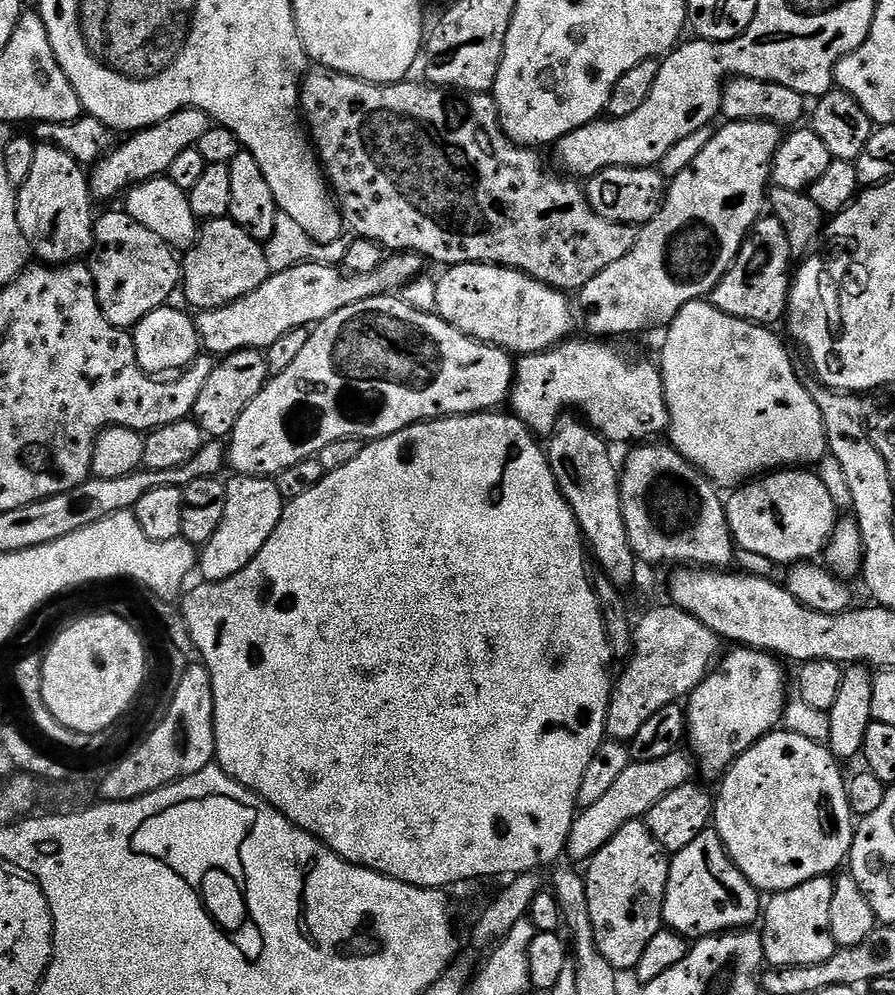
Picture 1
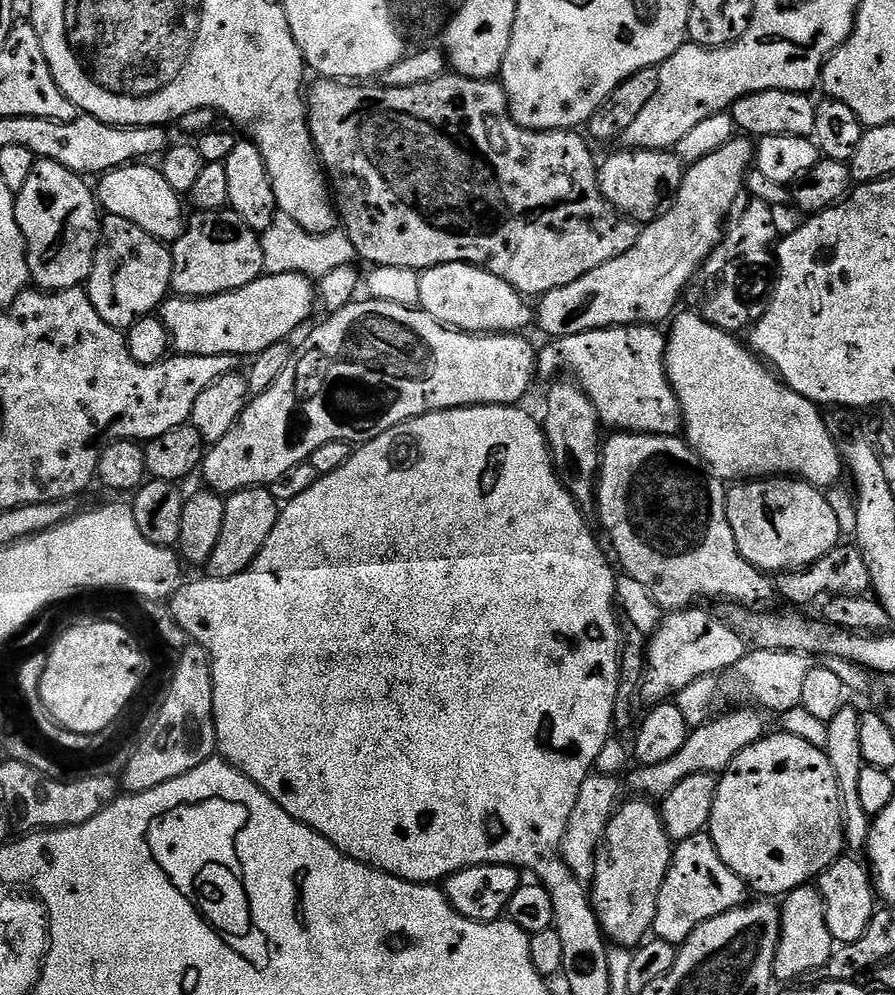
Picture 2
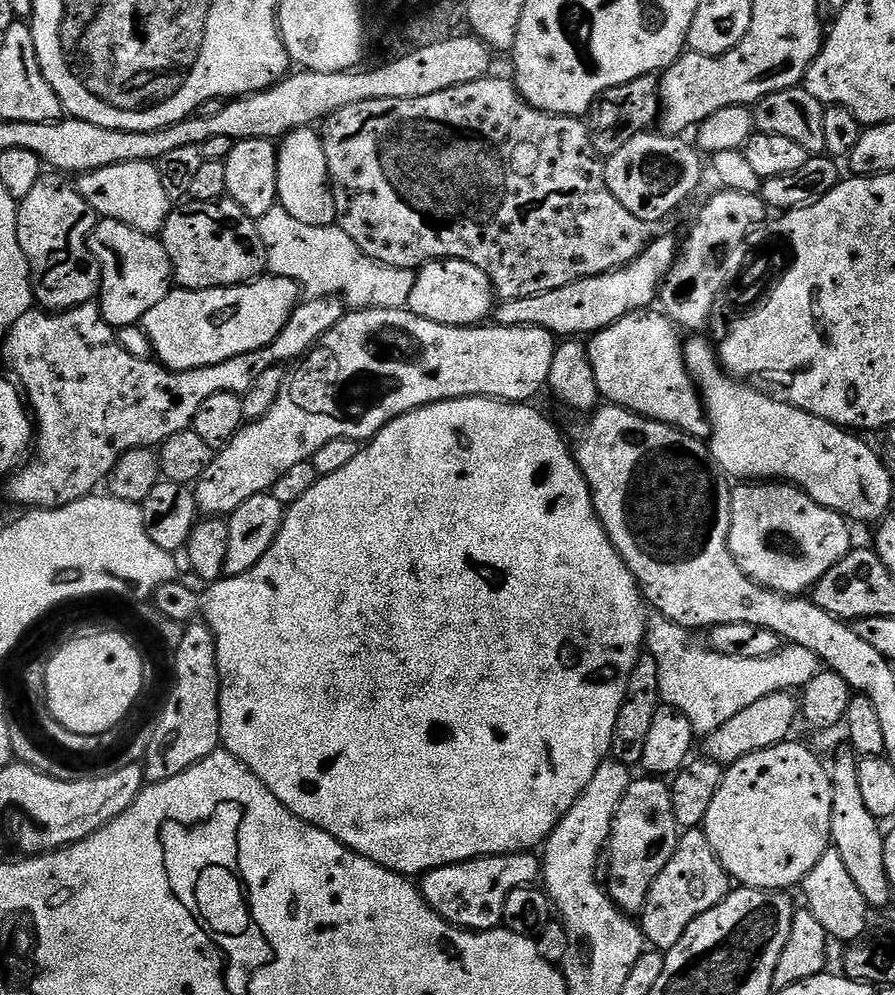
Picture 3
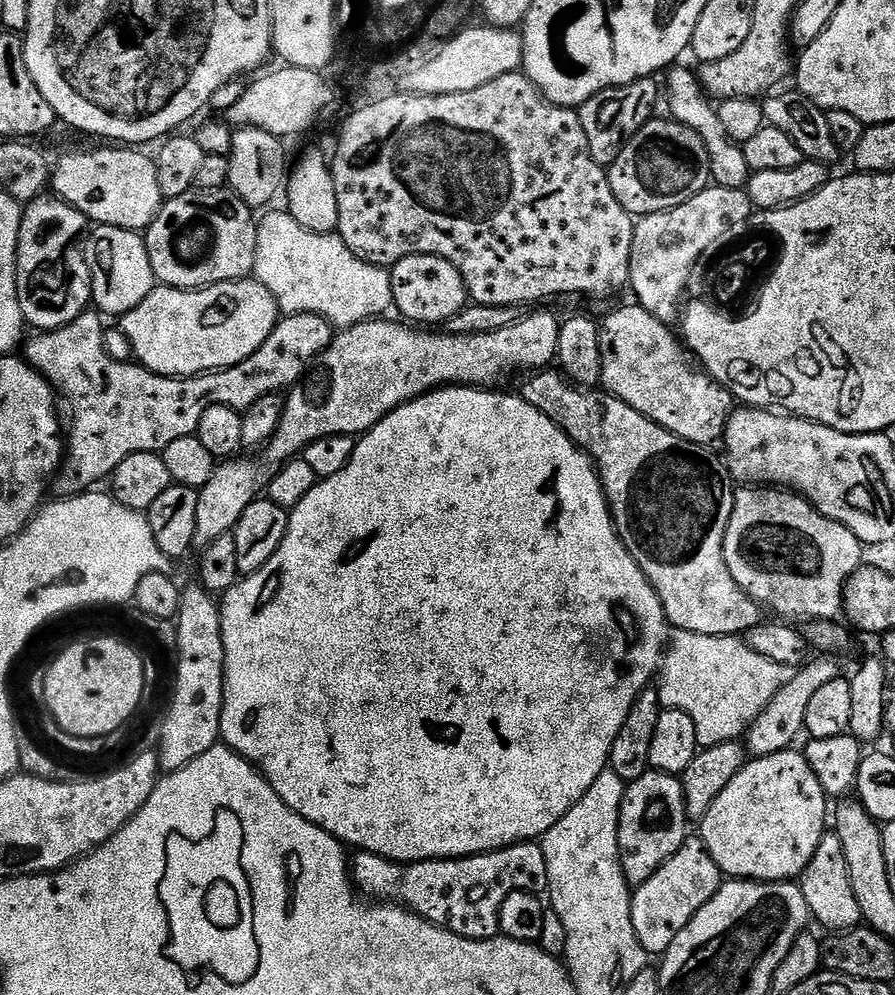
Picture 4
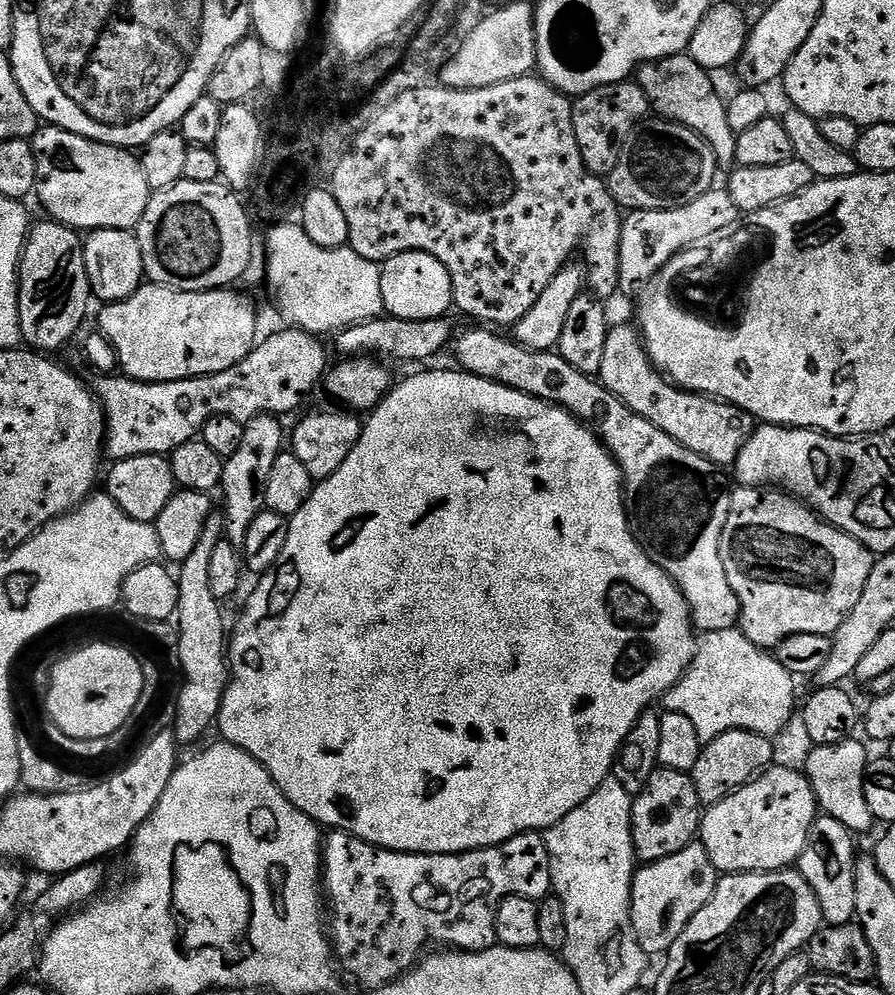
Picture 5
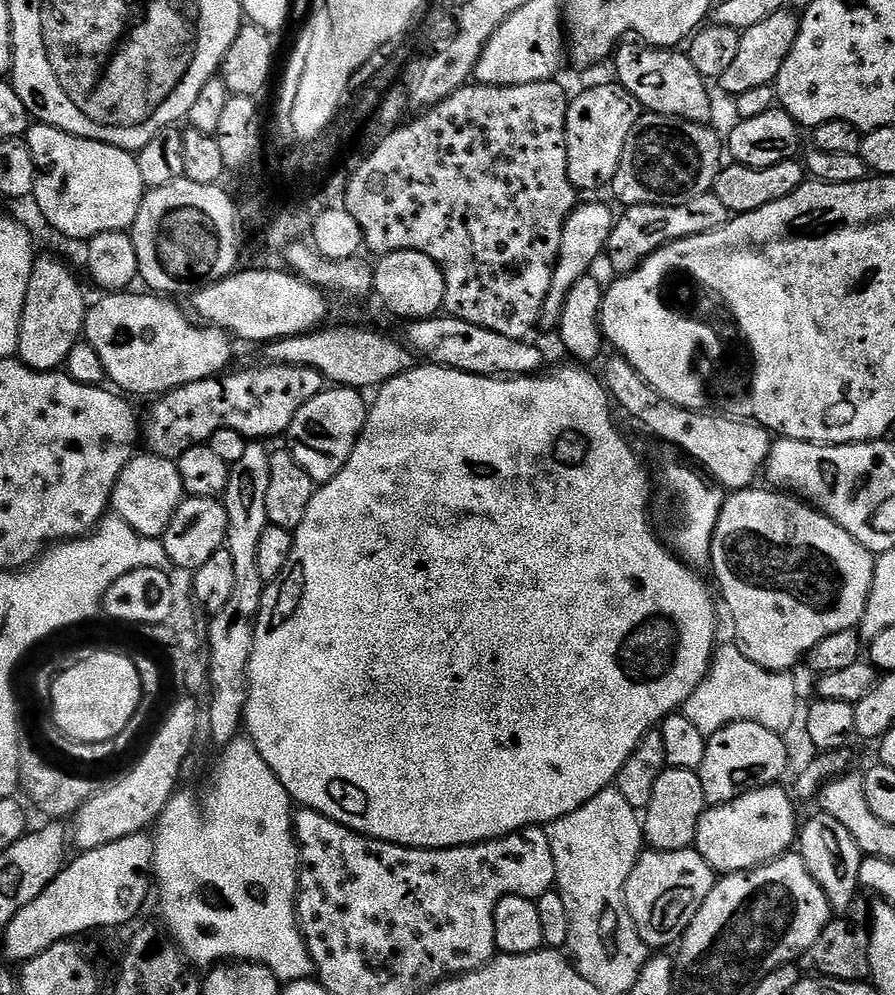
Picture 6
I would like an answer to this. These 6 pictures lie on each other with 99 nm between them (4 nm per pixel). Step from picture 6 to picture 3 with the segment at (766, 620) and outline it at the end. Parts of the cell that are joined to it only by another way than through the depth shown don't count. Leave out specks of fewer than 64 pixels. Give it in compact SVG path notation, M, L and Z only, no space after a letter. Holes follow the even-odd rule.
M740 482L737 485L732 488L728 545L736 565L757 584L786 596L800 596L816 587L822 577L854 548L849 521L840 513L823 508L791 483Z

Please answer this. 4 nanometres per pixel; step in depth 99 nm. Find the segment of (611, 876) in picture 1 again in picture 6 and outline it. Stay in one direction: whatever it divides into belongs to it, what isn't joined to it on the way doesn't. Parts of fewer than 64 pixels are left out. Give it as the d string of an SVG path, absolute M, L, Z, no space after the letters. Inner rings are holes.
M665 768L654 785L654 798L650 798L650 806L642 812L645 845L653 852L673 852L693 847L698 822L704 817L705 811L699 771Z

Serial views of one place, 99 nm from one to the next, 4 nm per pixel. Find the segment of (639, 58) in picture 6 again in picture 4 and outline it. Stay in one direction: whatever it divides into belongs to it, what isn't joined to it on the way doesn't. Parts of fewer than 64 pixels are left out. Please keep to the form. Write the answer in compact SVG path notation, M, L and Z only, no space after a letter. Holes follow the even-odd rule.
M676 66L667 73L668 88L666 84L666 104L671 119L677 124L684 124L690 130L694 130L701 136L704 148L708 152L708 160L712 164L711 179L716 184L721 184L727 188L744 188L748 183L750 170L746 166L743 147L732 143L731 140L723 136L721 123L718 122L716 113L717 105L702 91L699 83L694 79L694 72L688 68Z

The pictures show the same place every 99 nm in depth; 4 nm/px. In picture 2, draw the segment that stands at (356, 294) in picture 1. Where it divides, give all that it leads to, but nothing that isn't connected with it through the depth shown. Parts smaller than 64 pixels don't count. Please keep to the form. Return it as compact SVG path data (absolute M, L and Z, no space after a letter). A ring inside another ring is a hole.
M303 272L265 274L260 279L247 284L245 288L223 292L221 296L169 299L163 305L162 319L177 353L186 356L252 358L257 352L266 350L279 340L289 339L293 335L291 332L312 312L312 296L314 300L313 281Z

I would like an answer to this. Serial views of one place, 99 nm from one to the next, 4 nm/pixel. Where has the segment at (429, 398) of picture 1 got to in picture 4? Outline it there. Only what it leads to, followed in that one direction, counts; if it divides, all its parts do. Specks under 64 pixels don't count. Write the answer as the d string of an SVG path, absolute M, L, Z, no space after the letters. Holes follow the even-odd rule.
M536 312L533 316L527 316L528 315L525 315L523 318L517 320L516 323L506 326L502 330L494 330L494 334L474 334L473 336L454 336L451 334L443 334L444 336L442 336L434 333L437 331L421 330L419 327L409 326L404 322L395 324L394 321L390 320L391 318L366 320L361 322L361 324L354 325L352 328L343 329L343 331L333 339L332 345L324 351L323 356L320 357L315 367L311 369L307 379L297 384L295 388L287 393L284 401L284 413L278 424L278 430L272 435L272 439L268 441L266 447L263 449L262 455L264 455L264 460L240 460L241 458L225 459L223 462L217 463L214 474L210 474L210 480L206 482L206 486L202 486L198 489L200 497L198 498L198 519L194 521L193 549L203 550L206 546L210 546L210 542L214 542L214 538L229 535L232 529L236 527L238 518L242 518L246 506L253 504L261 493L267 489L268 484L272 480L274 466L286 464L290 460L297 459L297 457L303 453L304 449L312 445L314 441L321 440L327 436L359 437L361 434L372 429L383 416L390 414L395 408L399 408L401 404L408 404L411 400L417 400L420 396L426 395L427 392L435 392L438 388L447 388L449 386L475 386L487 389L489 386L499 385L496 383L498 383L503 376L510 375L511 372L524 371L524 374L531 374L537 370L547 369L556 359L558 338L560 337L560 326L562 323L561 317L556 317L552 312Z

